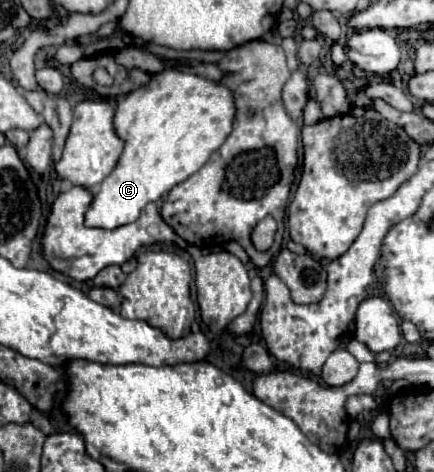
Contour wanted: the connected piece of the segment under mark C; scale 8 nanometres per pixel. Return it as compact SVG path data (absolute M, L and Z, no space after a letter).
M164 69L160 73L154 73L146 85L128 93L116 107L114 125L118 135L126 139L126 147L122 159L118 161L118 167L100 183L96 199L90 205L90 211L86 213L86 225L114 229L138 219L146 203L162 199L170 191L170 187L194 175L212 155L212 151L216 151L226 141L232 131L234 113L234 95L222 83L180 69Z

